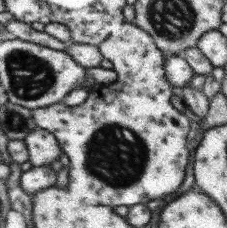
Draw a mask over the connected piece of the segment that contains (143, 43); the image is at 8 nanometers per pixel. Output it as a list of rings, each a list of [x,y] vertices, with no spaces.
[[[127,21],[108,35],[98,48],[103,59],[112,62],[113,70],[117,73],[116,81],[111,84],[95,82],[89,89],[86,101],[78,106],[72,107],[58,102],[32,110],[34,122],[38,127],[56,136],[60,148],[69,157],[67,189],[88,204],[108,207],[130,207],[136,203],[148,203],[178,195],[178,189],[186,175],[186,167],[190,163],[190,149],[186,136],[193,117],[172,105],[173,85],[166,78],[163,53],[157,49],[146,31]]]

